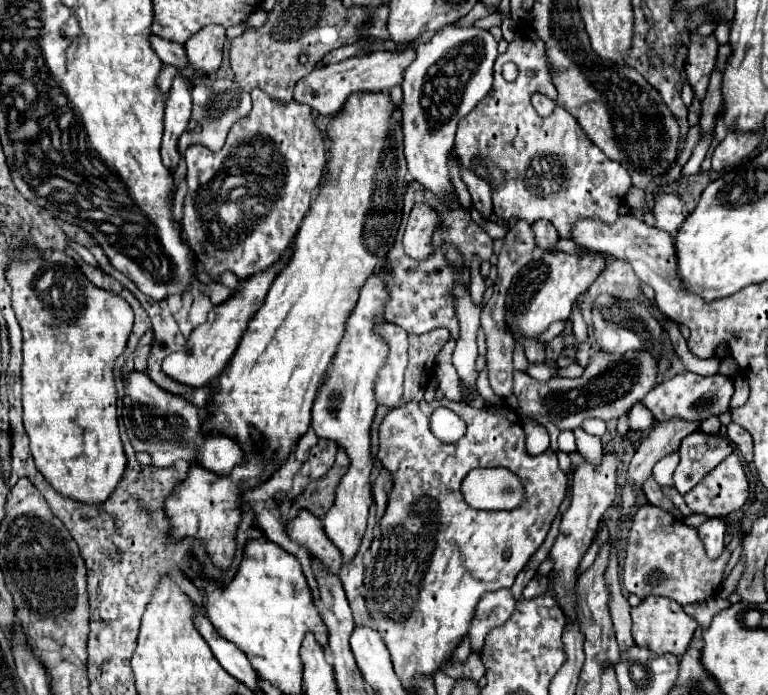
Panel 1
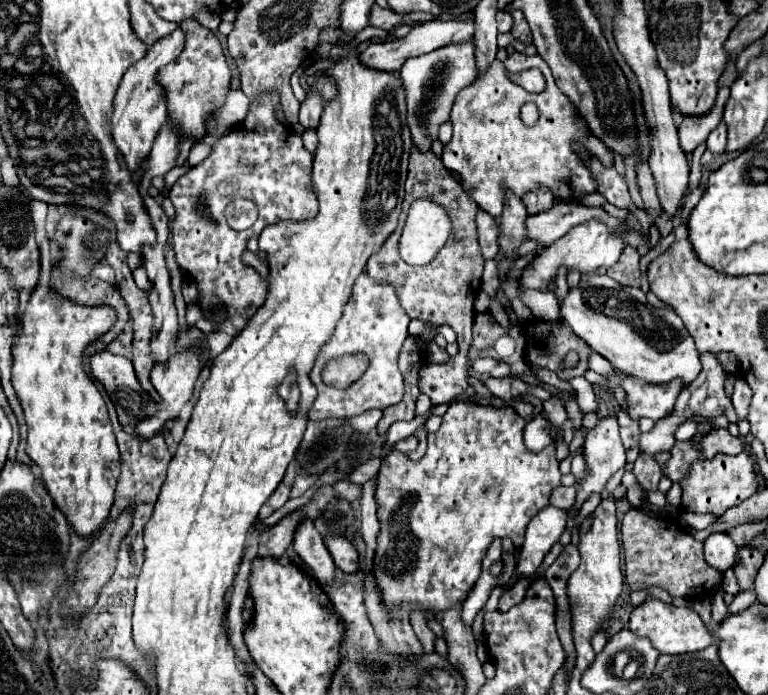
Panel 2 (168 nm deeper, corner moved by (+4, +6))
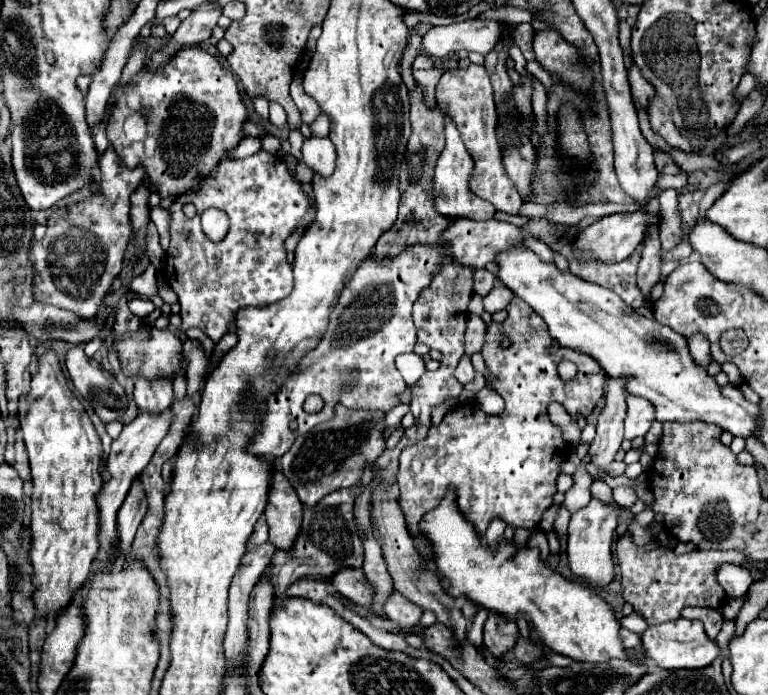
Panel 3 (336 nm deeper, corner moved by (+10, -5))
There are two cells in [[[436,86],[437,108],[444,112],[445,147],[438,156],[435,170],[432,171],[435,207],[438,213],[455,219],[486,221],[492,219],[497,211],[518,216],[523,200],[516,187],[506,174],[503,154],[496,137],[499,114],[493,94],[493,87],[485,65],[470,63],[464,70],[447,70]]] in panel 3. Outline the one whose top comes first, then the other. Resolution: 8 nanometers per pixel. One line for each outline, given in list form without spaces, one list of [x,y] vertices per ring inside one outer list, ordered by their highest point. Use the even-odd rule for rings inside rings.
[[[470,63],[464,70],[447,70],[443,73],[436,86],[437,108],[453,119],[460,131],[462,141],[473,159],[473,172],[469,188],[475,195],[492,203],[496,212],[518,216],[523,200],[516,187],[506,174],[503,164],[503,154],[496,137],[499,114],[493,94],[493,87],[485,65]]]
[[[445,114],[444,117],[445,147],[438,156],[435,170],[432,171],[433,192],[435,207],[438,213],[450,216],[455,219],[469,219],[473,221],[486,221],[492,219],[496,209],[492,203],[475,195],[469,188],[470,178],[473,172],[473,159],[462,141],[460,131],[453,122],[453,119]]]

